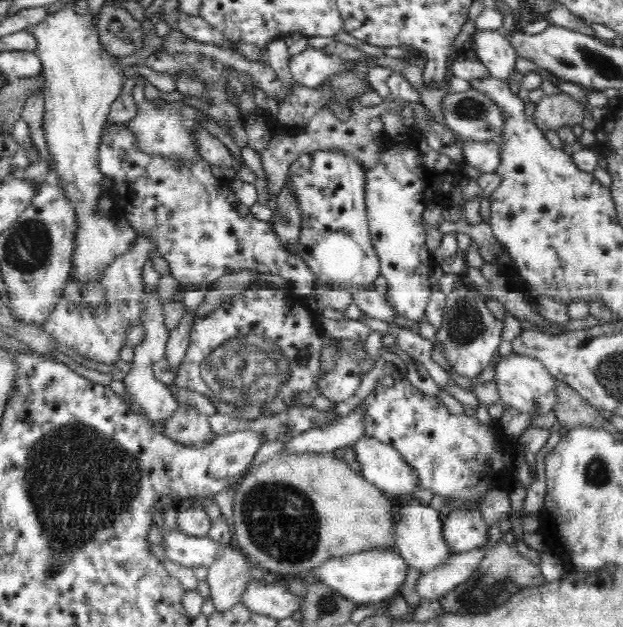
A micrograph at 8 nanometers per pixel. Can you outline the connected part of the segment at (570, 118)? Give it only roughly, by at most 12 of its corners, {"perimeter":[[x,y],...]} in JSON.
{"perimeter":[[567,93],[535,103],[543,132],[581,124],[585,106]]}

